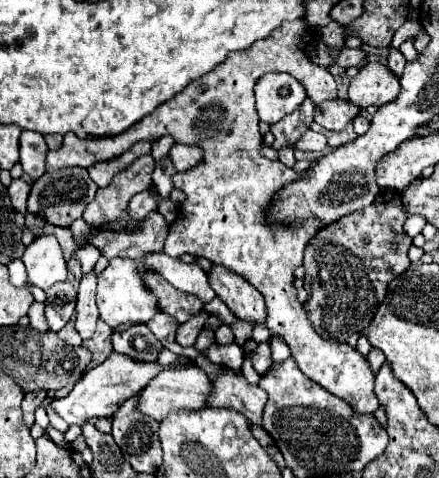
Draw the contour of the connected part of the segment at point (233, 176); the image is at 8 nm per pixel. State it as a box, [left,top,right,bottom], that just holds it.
[45,19,379,413]

